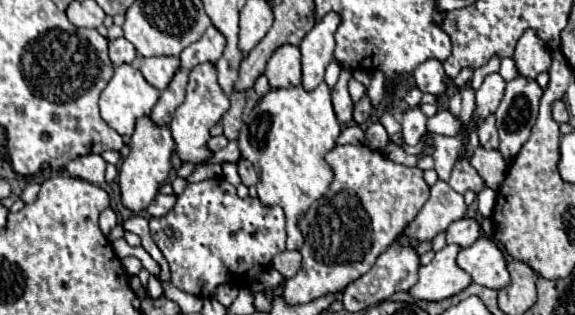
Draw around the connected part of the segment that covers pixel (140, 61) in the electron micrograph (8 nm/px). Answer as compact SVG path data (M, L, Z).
M138 55L132 65L144 75L144 79L154 85L156 89L166 89L174 71L180 67L178 57L142 57Z

